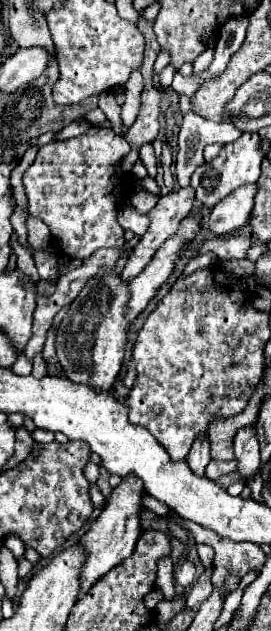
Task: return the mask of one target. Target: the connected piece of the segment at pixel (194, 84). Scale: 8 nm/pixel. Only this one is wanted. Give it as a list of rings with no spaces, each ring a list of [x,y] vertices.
[[[180,72],[174,74],[174,90],[180,92],[180,94],[186,94],[188,98],[192,98],[192,94],[196,92],[198,86],[200,86],[200,76],[184,78]]]

